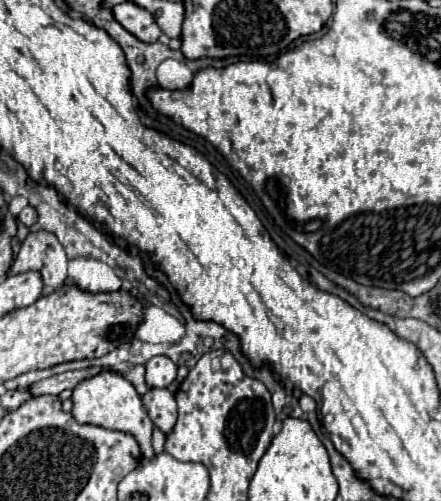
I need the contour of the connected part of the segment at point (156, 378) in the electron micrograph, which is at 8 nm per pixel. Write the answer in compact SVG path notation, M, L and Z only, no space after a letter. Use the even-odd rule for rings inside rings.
M154 356L146 362L148 388L166 388L176 378L176 364L168 356Z

